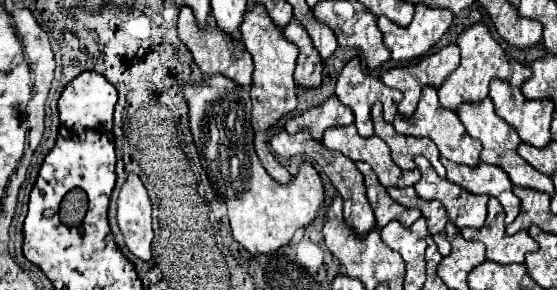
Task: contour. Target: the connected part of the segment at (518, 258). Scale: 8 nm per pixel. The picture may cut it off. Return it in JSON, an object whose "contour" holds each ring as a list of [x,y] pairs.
{"contour":[[[488,200],[488,218],[482,228],[462,228],[466,240],[478,240],[486,244],[486,258],[496,260],[498,264],[522,264],[528,252],[536,252],[538,244],[530,238],[526,230],[520,230],[516,236],[506,234],[504,208],[498,200]]]}

